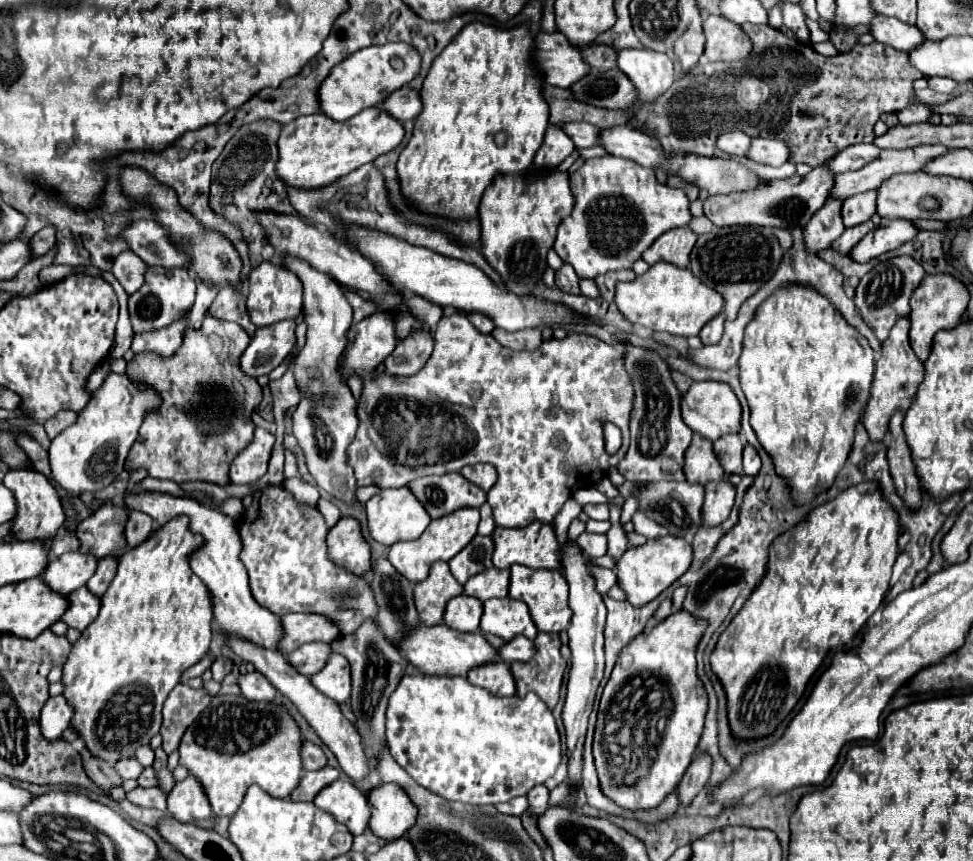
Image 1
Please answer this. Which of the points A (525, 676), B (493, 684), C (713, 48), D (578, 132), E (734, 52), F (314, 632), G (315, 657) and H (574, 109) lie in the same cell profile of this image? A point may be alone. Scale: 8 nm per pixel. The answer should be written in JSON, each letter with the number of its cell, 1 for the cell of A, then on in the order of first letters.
{"A":1,"B":2,"C":3,"D":4,"E":3,"F":5,"G":6,"H":7}

